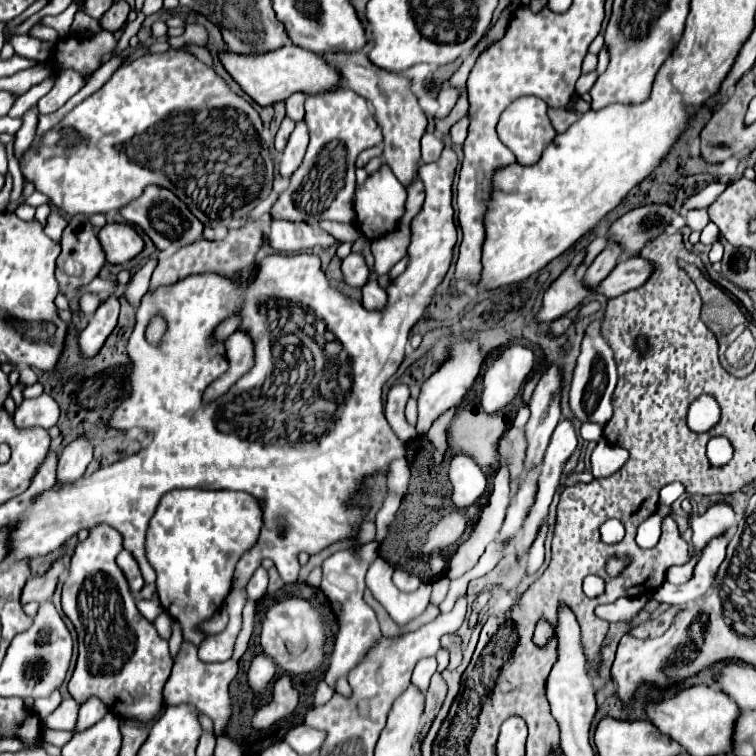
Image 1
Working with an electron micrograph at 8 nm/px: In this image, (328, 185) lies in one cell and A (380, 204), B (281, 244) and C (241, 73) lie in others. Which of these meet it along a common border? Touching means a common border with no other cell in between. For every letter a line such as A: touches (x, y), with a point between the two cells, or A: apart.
A: touches (354, 214)
B: touches (295, 221)
C: touches (325, 93)

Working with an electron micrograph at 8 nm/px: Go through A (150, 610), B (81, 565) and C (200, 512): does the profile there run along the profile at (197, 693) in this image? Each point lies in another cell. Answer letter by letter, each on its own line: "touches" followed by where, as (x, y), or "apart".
A: apart
B: touches (165, 683)
C: touches (190, 642)

